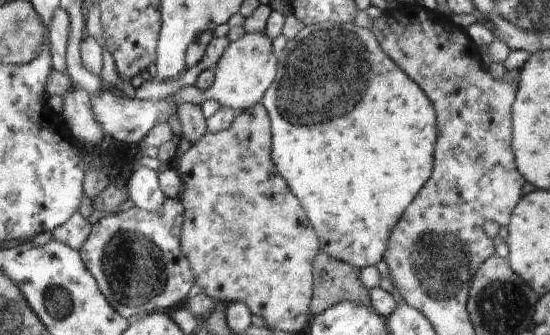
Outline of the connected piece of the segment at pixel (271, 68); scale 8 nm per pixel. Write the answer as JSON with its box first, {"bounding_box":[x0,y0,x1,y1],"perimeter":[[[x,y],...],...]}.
{"bounding_box":[175,32,278,112],"perimeter":[[[245,32],[239,39],[230,42],[214,70],[214,82],[208,90],[195,86],[181,88],[175,95],[183,103],[203,104],[207,99],[218,101],[224,108],[242,112],[250,110],[265,97],[275,82],[278,73],[278,57],[274,53],[272,39],[265,32]]]}

